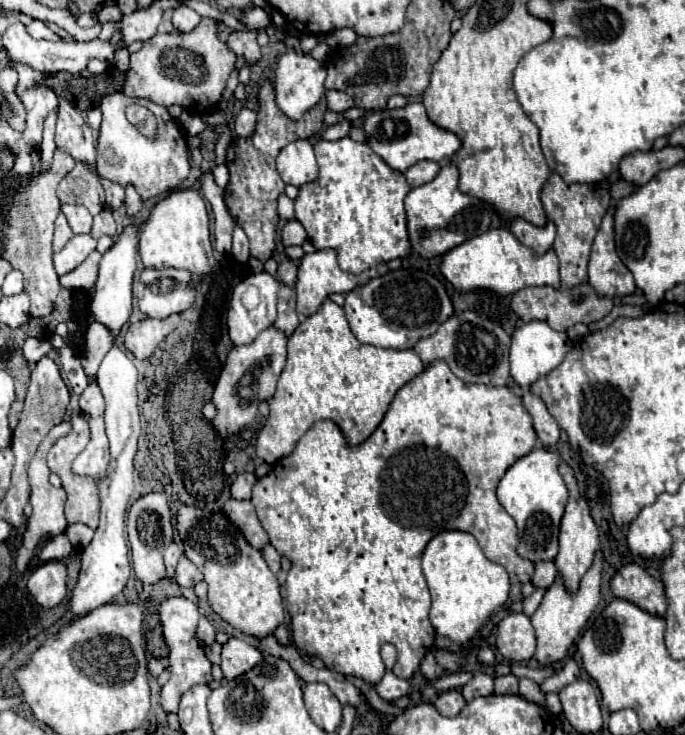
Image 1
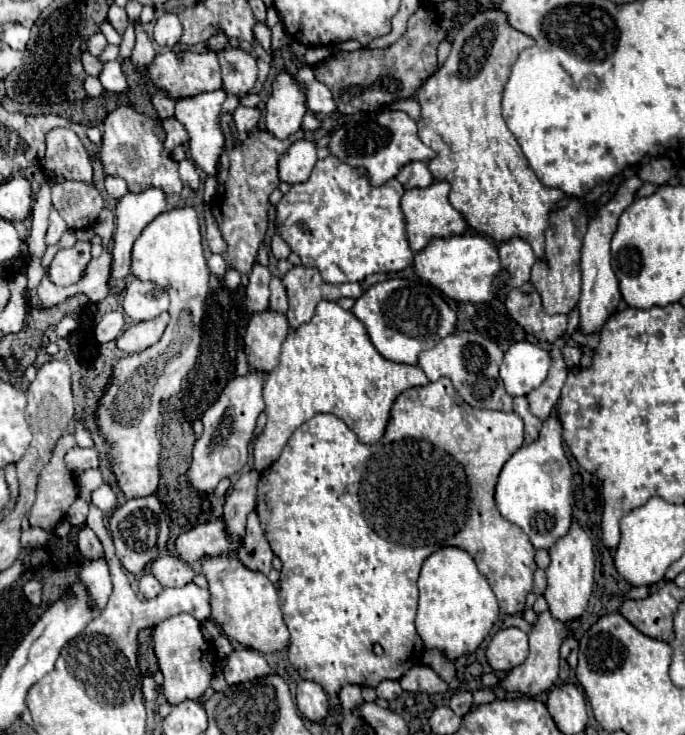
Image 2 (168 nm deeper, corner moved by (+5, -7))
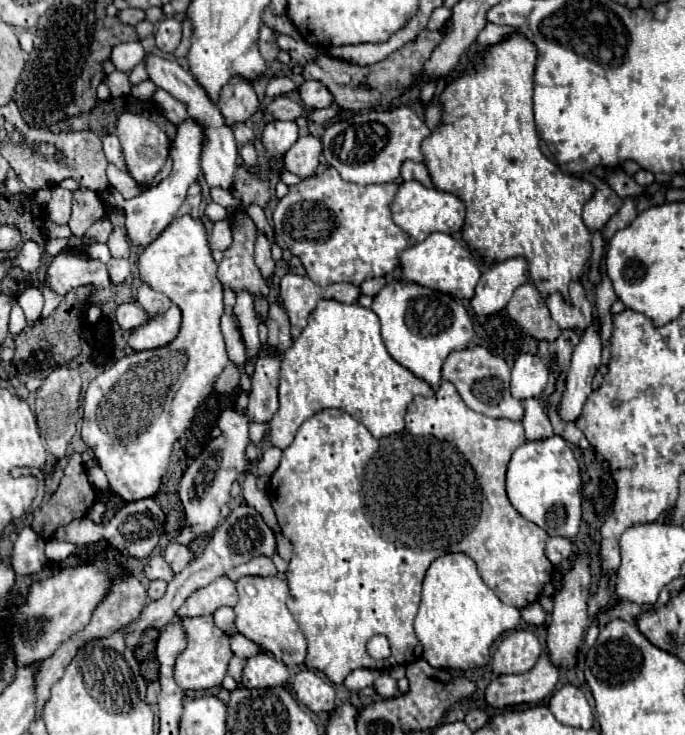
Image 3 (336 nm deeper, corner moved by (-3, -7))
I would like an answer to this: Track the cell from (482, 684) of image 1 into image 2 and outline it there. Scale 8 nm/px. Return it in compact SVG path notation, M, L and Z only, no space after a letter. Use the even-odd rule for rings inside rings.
M468 690L456 692L456 694L450 698L450 708L452 708L458 716L464 716L464 714L472 708L472 692L468 692Z

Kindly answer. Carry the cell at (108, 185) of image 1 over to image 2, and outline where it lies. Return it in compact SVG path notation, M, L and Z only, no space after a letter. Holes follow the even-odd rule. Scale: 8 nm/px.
M54 128L48 132L44 170L46 168L50 176L58 174L64 176L66 180L76 180L88 186L96 186L90 156L82 140L70 128Z

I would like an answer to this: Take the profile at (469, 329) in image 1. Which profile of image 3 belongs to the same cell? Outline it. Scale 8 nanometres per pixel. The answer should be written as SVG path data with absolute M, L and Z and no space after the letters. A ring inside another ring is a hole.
M470 346L464 352L452 352L442 368L442 380L448 380L456 386L460 398L466 402L468 408L490 416L490 418L508 418L508 420L522 420L524 408L522 402L512 398L510 394L510 368L504 358L494 356L484 346Z

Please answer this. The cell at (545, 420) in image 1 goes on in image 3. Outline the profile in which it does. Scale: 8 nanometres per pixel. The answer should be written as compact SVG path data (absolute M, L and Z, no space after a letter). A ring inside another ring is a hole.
M528 398L524 404L524 418L522 426L526 430L526 440L544 440L554 434L552 424L548 420L548 414L544 412L542 404L536 398Z

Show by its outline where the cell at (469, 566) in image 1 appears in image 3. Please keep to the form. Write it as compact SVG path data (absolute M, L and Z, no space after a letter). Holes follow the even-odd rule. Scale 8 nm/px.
M444 554L430 564L422 582L422 600L414 618L414 630L428 664L438 668L472 670L488 662L496 638L516 628L520 618L518 608L502 604L482 582L472 558L466 554Z

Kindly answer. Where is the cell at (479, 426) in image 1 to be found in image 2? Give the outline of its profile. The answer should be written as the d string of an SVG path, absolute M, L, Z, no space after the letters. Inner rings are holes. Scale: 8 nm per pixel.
M440 378L436 382L430 382L426 386L416 386L410 390L404 390L392 410L390 420L386 426L384 436L378 444L362 444L356 440L356 434L336 416L332 414L316 414L312 420L304 422L288 440L284 446L280 458L262 472L262 480L258 482L258 496L256 496L256 514L260 518L260 526L266 534L268 530L268 542L272 552L282 560L282 578L279 580L278 594L284 622L290 628L290 644L288 644L288 660L292 666L296 666L298 674L306 680L318 682L326 692L338 692L344 684L358 684L358 686L378 686L382 680L398 680L406 670L422 662L422 638L418 636L414 628L416 608L418 608L418 572L422 562L444 546L458 546L464 548L476 562L478 570L488 578L492 584L492 590L496 592L498 604L506 614L516 614L524 610L526 596L532 588L536 562L534 562L534 548L528 542L528 536L524 532L500 516L500 512L494 506L494 486L498 480L498 474L506 460L518 452L524 446L524 420L516 412L500 412L500 410L480 410L472 408L464 402L456 400L456 390L450 382L450 378ZM380 644L384 646L384 656L376 656L372 652L372 646Z

